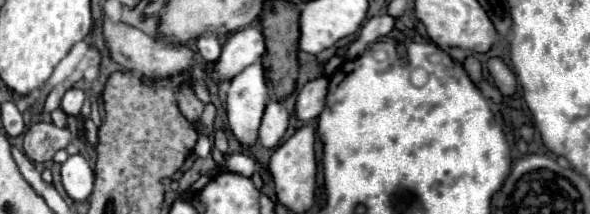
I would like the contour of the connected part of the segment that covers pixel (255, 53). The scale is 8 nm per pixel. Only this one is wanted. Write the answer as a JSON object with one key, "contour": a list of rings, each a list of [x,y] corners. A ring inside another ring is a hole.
{"contour":[[[245,27],[227,37],[221,57],[215,63],[213,79],[227,81],[245,67],[259,61],[265,53],[265,37],[259,27]]]}

